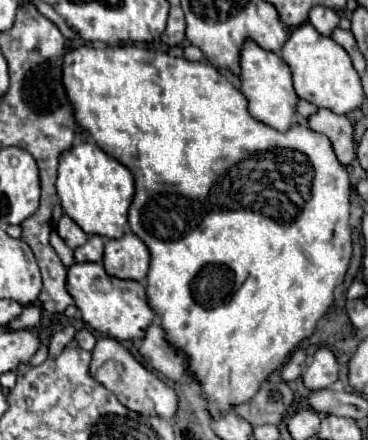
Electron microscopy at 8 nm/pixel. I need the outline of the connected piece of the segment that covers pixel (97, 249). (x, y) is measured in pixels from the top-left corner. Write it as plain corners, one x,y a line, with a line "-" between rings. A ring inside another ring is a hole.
91,235
89,241
83,247
75,249
75,259
79,263
85,263
85,261
101,263
101,259
103,259
103,247
105,247
105,239
101,235

